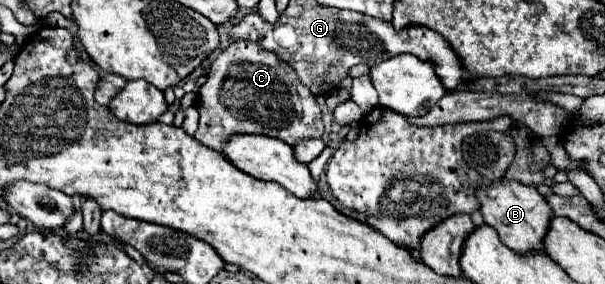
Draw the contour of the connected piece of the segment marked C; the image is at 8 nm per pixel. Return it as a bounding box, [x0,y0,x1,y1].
[194,41,324,151]

